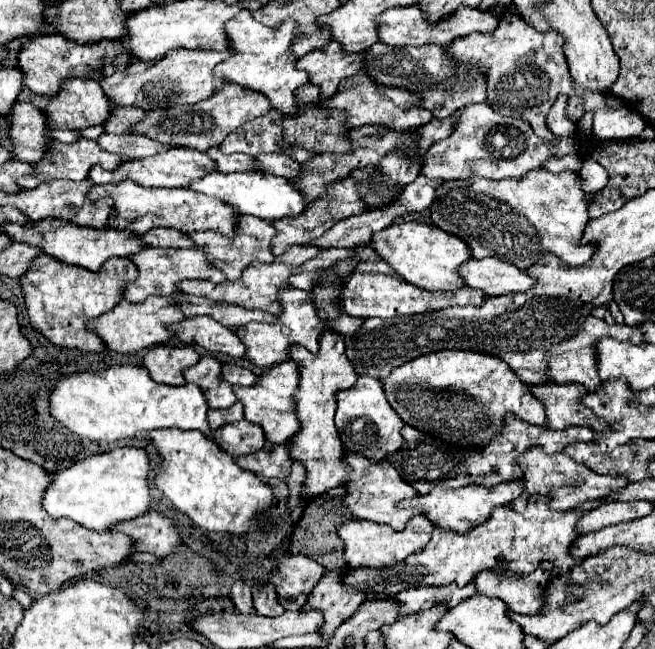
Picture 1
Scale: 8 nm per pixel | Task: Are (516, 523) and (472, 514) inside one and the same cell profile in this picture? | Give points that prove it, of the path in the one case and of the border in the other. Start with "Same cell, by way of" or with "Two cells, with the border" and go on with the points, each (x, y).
Two cells, with the border (449, 529), (464, 534), (466, 531), (471, 530), (471, 528), (486, 522), (491, 517), (494, 509), (497, 509), (499, 506), (509, 505)

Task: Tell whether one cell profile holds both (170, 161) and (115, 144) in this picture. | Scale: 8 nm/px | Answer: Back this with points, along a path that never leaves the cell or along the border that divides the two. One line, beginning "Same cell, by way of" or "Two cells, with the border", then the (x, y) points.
Two cells, with the border (128, 159), (141, 159), (153, 157), (157, 154), (165, 153), (167, 152), (167, 150), (170, 150), (174, 147)

